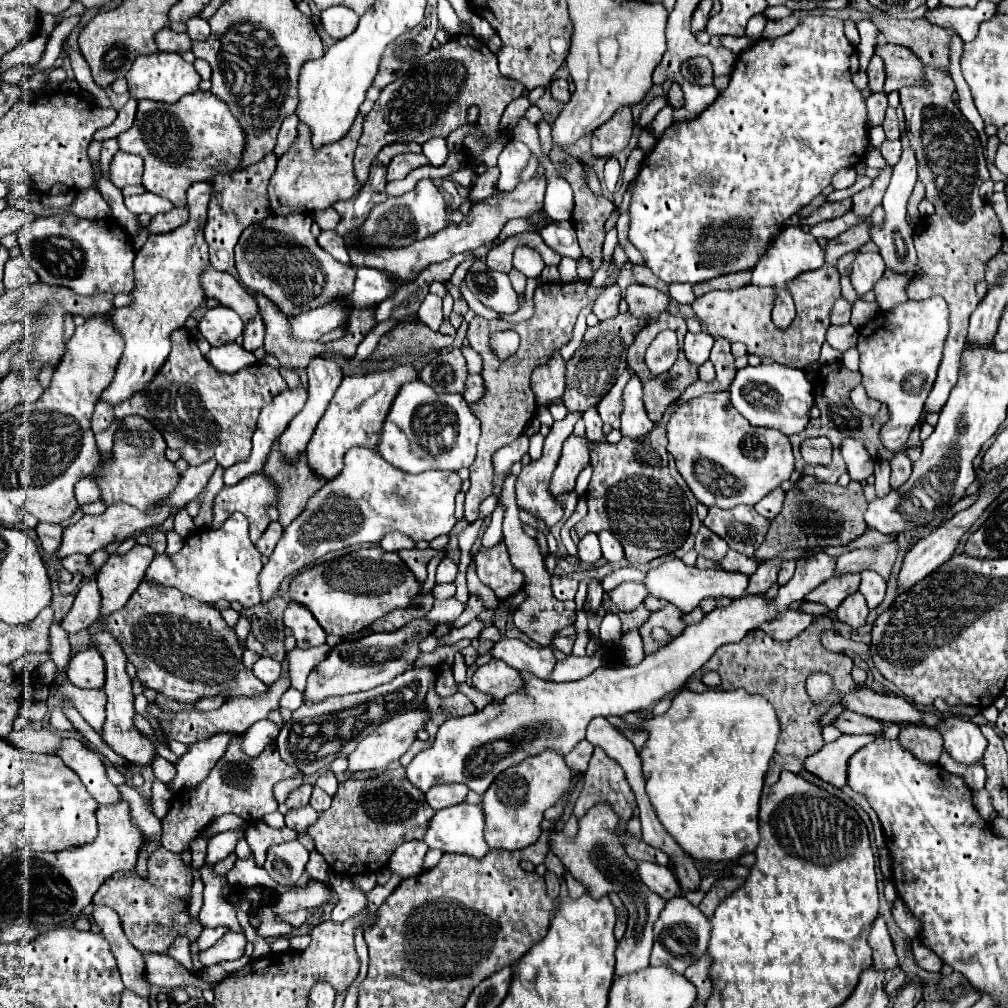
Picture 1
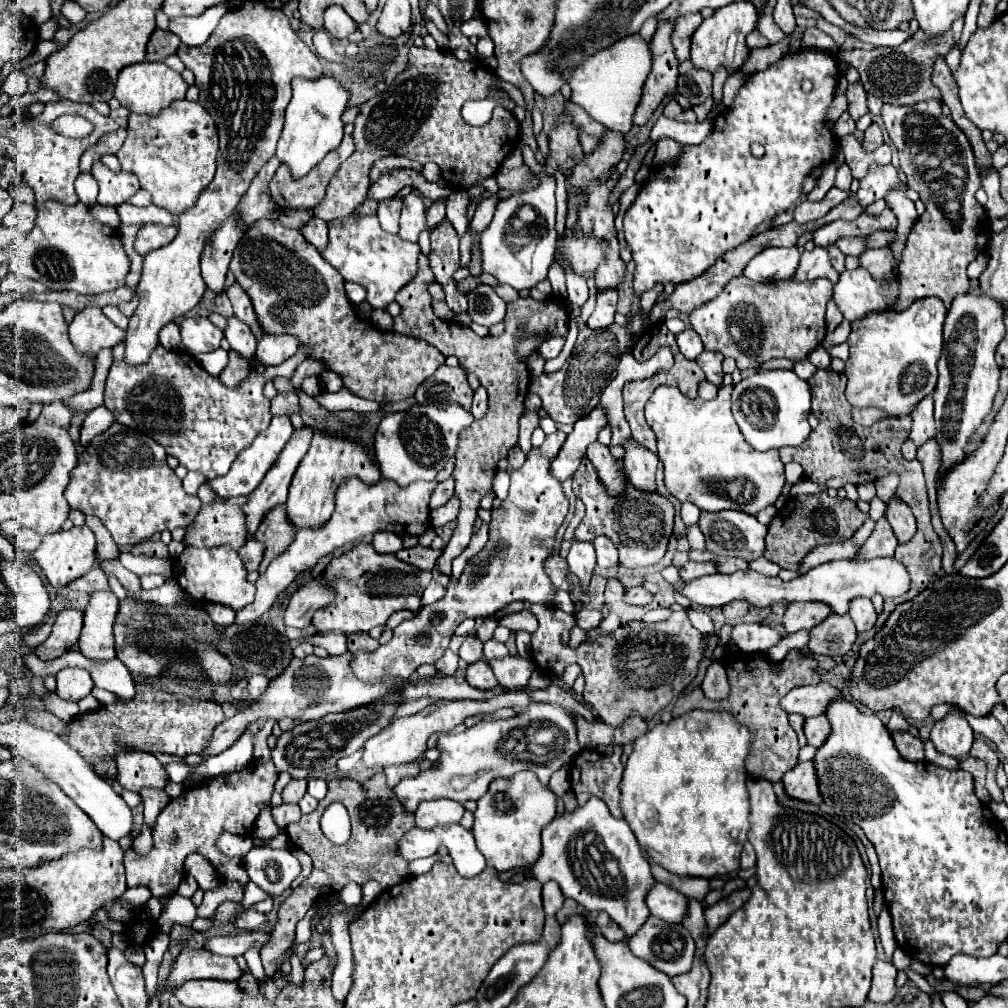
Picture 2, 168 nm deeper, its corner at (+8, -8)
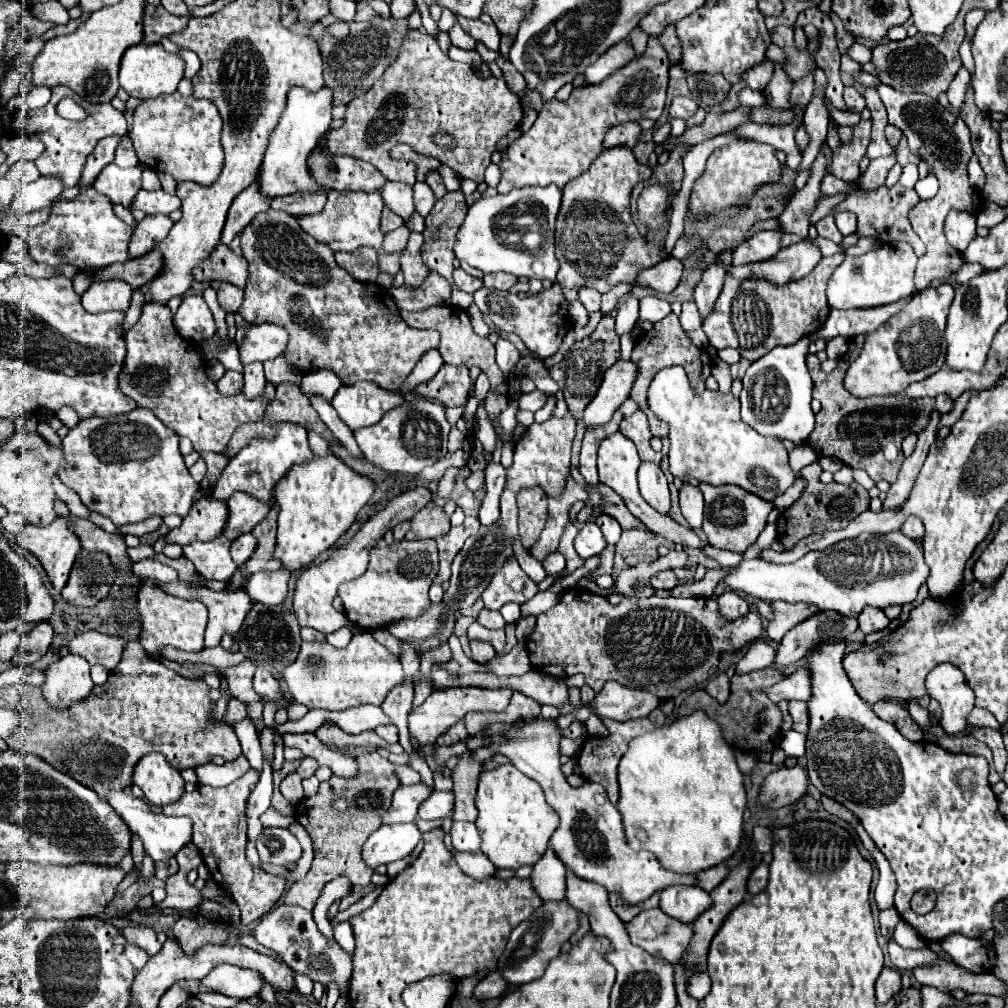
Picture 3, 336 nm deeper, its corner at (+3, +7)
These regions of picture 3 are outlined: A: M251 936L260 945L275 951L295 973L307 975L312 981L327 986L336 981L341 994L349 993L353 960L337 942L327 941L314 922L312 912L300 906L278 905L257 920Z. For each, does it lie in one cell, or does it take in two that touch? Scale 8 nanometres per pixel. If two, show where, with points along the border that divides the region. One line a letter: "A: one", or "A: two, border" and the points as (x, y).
A: one

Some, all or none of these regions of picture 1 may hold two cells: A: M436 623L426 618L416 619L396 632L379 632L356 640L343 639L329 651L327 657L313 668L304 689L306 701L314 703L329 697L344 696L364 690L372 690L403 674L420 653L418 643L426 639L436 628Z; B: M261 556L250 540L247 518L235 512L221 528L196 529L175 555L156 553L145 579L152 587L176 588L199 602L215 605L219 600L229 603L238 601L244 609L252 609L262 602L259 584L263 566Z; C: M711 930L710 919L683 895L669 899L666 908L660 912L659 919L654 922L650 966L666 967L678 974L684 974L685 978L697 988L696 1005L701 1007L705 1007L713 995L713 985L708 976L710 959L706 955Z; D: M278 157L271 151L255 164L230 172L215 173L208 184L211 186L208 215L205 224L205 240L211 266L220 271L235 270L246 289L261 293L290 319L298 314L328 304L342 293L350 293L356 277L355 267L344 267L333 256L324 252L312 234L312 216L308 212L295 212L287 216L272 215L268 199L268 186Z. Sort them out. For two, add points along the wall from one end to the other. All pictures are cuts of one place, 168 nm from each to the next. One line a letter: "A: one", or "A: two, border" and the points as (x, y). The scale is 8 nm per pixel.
A: one
B: one
C: two, border (705, 955), (697, 959), (684, 973)
D: two, border (271, 215), (269, 214), (263, 219), (251, 223), (238, 237), (233, 249), (233, 269)

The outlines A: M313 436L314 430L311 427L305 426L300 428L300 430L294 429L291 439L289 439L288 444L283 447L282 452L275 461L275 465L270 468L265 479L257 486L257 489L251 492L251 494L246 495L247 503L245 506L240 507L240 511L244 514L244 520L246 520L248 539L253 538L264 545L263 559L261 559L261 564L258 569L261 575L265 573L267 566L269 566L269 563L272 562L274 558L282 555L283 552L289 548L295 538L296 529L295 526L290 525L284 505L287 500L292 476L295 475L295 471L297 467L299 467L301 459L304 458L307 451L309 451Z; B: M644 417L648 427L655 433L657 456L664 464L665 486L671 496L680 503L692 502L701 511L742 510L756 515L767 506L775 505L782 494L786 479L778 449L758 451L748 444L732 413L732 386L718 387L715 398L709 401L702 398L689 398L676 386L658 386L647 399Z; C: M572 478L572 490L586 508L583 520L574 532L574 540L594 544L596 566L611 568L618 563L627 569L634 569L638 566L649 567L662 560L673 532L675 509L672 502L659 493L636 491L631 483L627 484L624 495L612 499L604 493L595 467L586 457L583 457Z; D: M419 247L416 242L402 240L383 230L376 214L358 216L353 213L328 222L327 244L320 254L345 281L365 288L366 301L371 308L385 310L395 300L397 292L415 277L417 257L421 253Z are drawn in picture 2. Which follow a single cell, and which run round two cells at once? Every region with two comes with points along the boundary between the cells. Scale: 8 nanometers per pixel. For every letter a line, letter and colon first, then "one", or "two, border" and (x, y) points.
A: two, border (283, 505), (273, 508), (261, 520), (254, 531), (253, 537)
B: one
C: two, border (592, 542), (599, 534), (606, 535), (616, 548), (618, 562)
D: one

